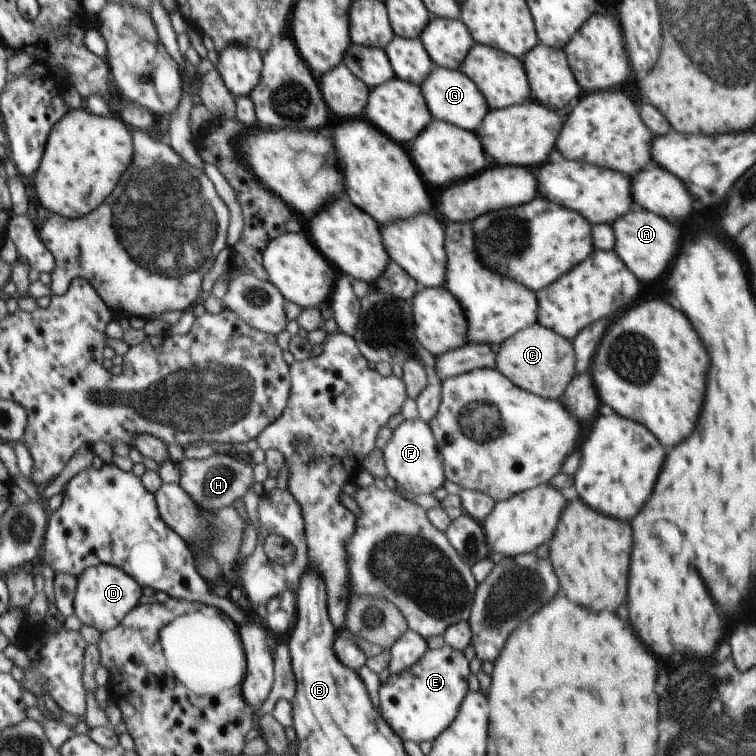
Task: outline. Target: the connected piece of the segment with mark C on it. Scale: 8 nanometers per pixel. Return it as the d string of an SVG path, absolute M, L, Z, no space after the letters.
M536 322L501 342L496 369L522 390L557 400L576 374L576 354L570 340Z

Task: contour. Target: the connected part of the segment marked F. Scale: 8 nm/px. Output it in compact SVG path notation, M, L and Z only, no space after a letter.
M422 419L405 420L392 431L390 442L383 448L384 464L388 475L392 476L397 486L404 491L433 495L433 492L443 486L446 476L442 454L438 450L438 442L432 434L429 423Z

